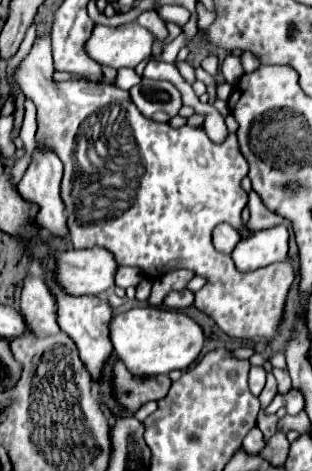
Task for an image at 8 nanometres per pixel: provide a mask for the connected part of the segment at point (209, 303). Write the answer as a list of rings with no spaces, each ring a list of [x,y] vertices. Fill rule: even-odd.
[[[40,40],[18,66],[16,82],[38,110],[36,140],[50,146],[64,164],[60,196],[74,248],[102,246],[116,256],[120,266],[136,266],[150,278],[175,268],[190,268],[196,276],[206,278],[204,288],[196,292],[194,306],[206,312],[228,336],[240,340],[274,340],[280,332],[286,296],[294,282],[292,262],[286,260],[254,272],[240,272],[232,256],[218,252],[210,238],[214,226],[220,222],[228,222],[236,228],[240,238],[250,238],[254,234],[240,218],[248,202],[248,194],[240,186],[240,180],[248,172],[248,164],[240,156],[236,134],[228,134],[226,140],[218,144],[208,138],[204,126],[186,124],[182,128],[172,128],[166,122],[148,120],[132,104],[130,94],[114,84],[86,80],[54,82],[52,74],[52,46],[48,40]],[[82,124],[84,136],[78,134]]]

